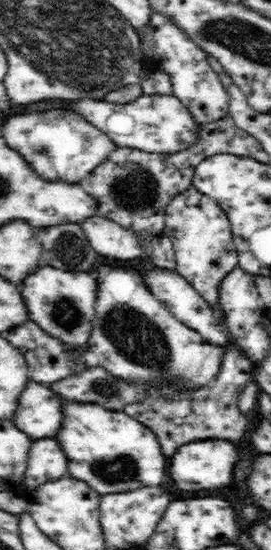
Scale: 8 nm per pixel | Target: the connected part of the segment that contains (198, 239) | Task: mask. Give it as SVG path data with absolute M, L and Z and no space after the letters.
M191 184L188 189L178 193L166 207L164 229L160 235L166 236L173 245L176 268L198 294L210 303L214 314L223 319L223 311L217 303L219 283L234 267L239 267L238 254L233 242L232 227L228 215L216 203L215 199L199 193Z

